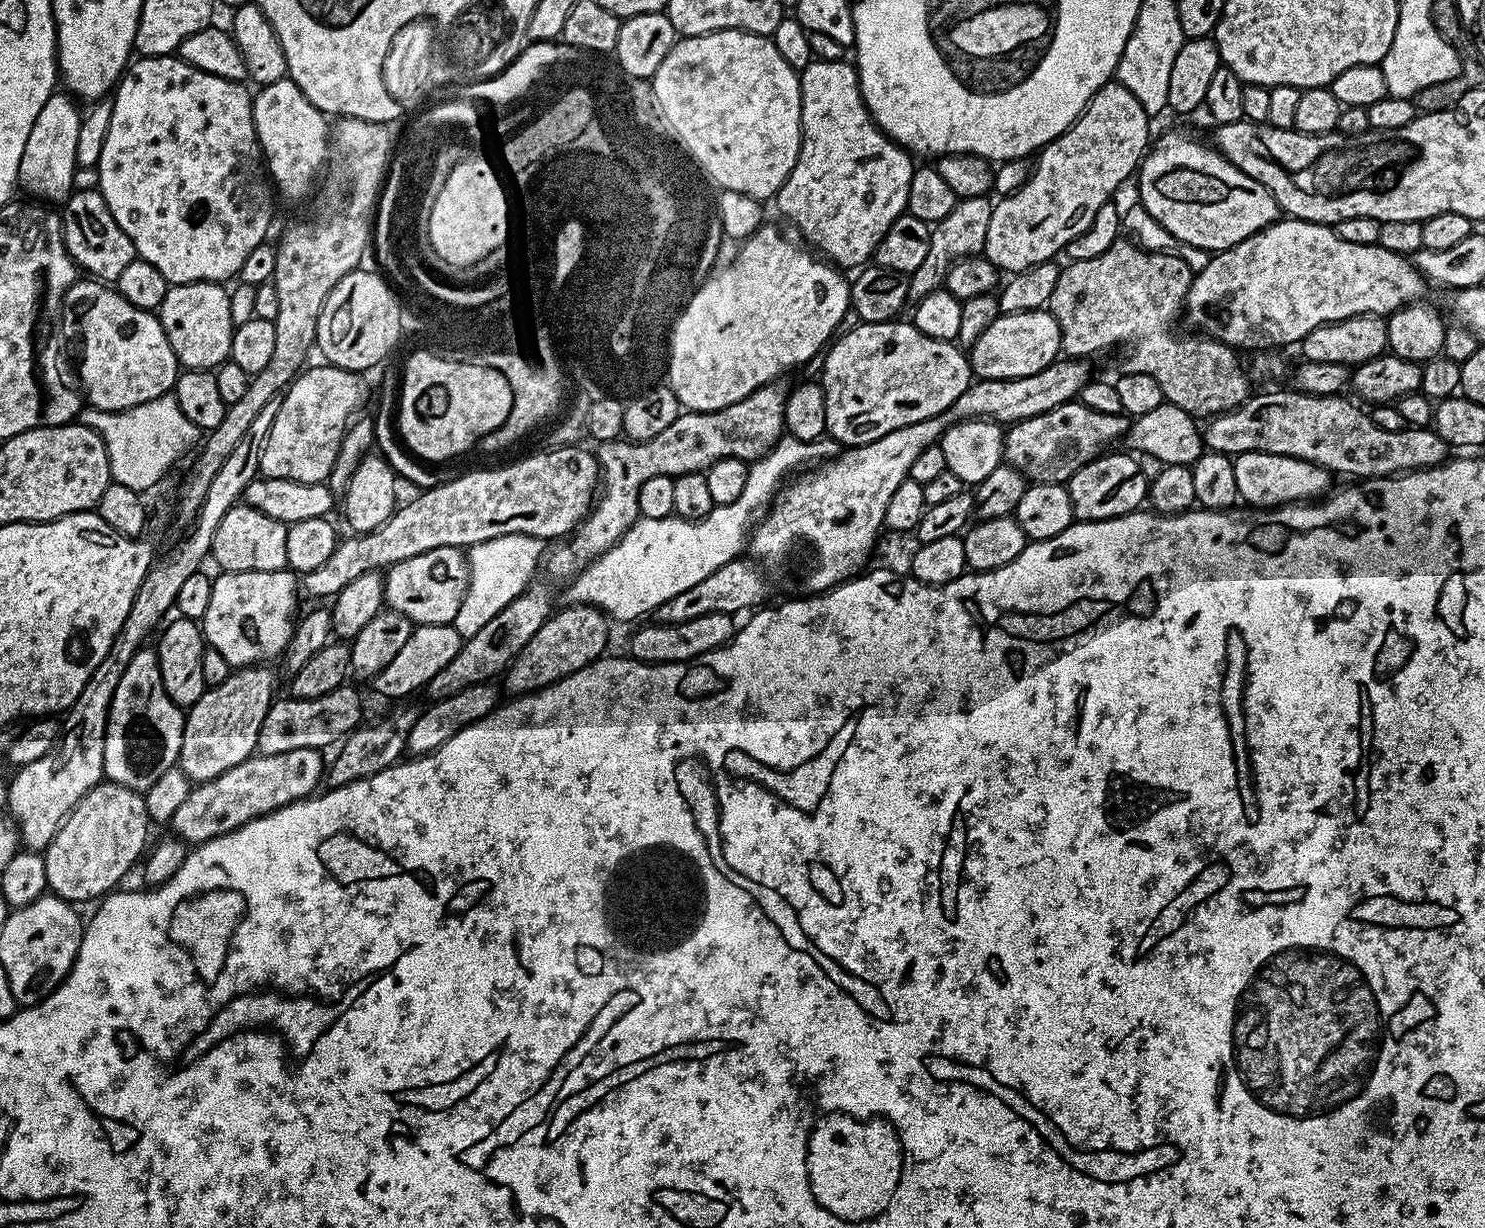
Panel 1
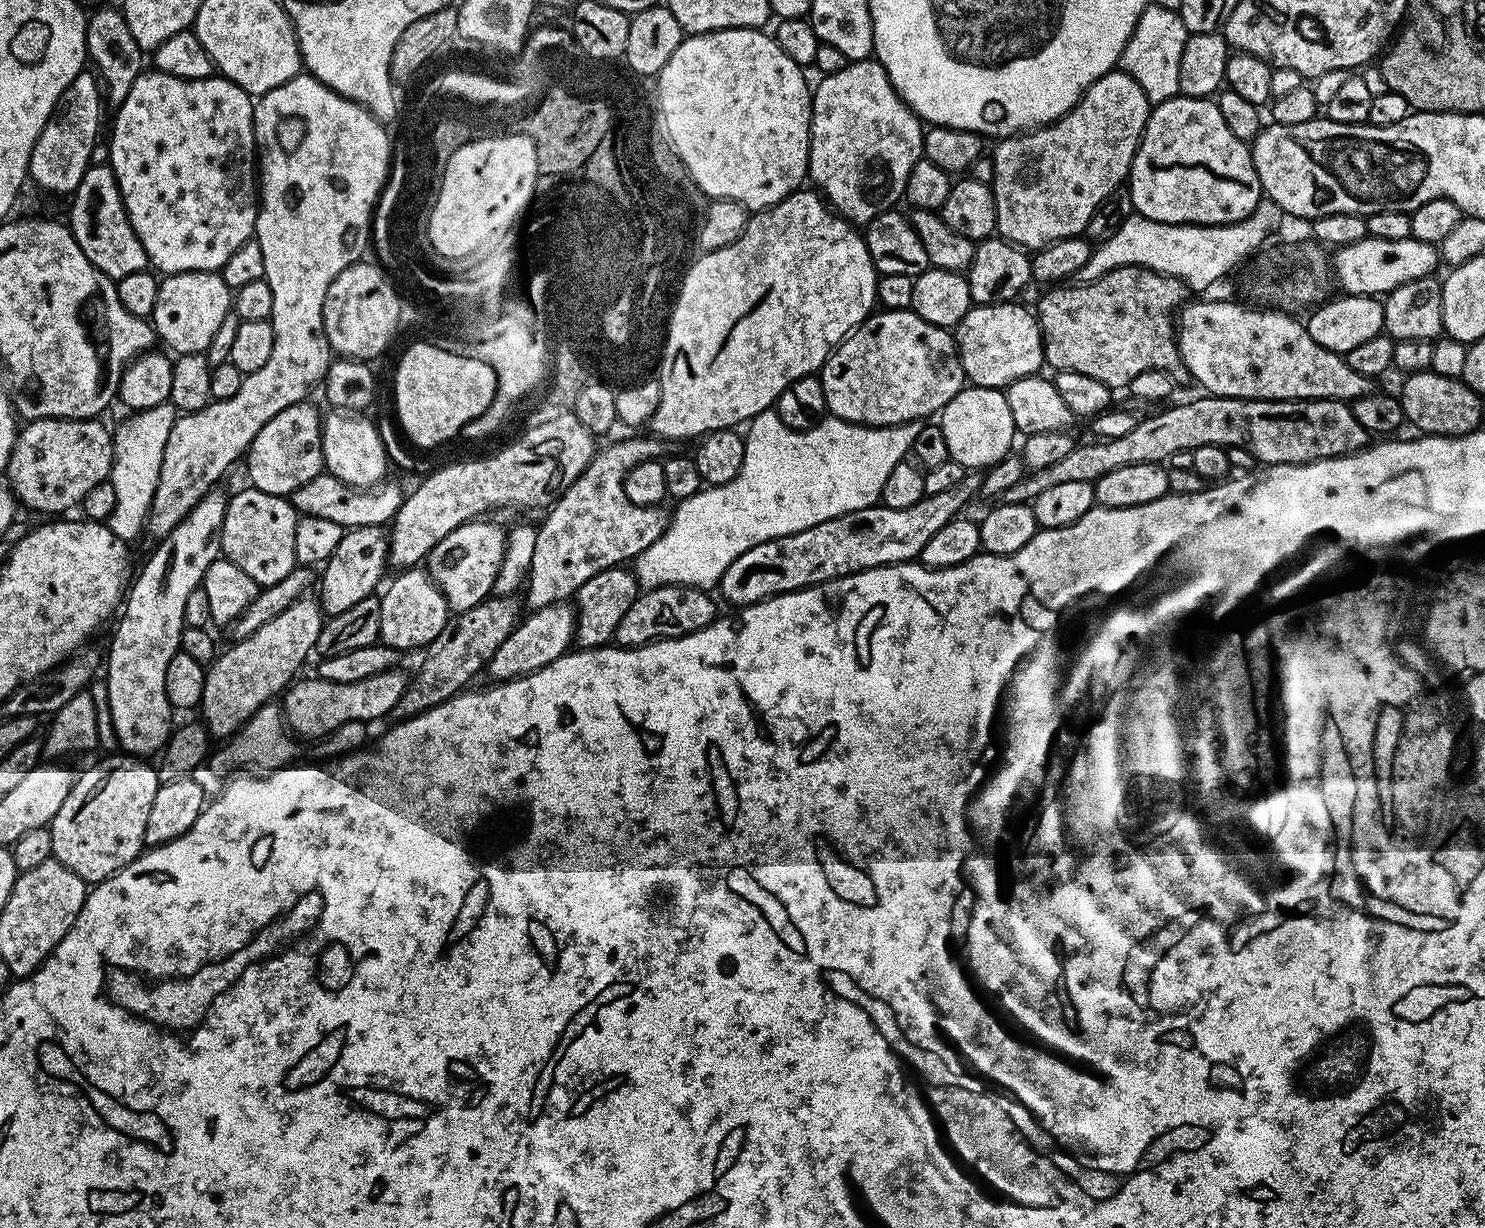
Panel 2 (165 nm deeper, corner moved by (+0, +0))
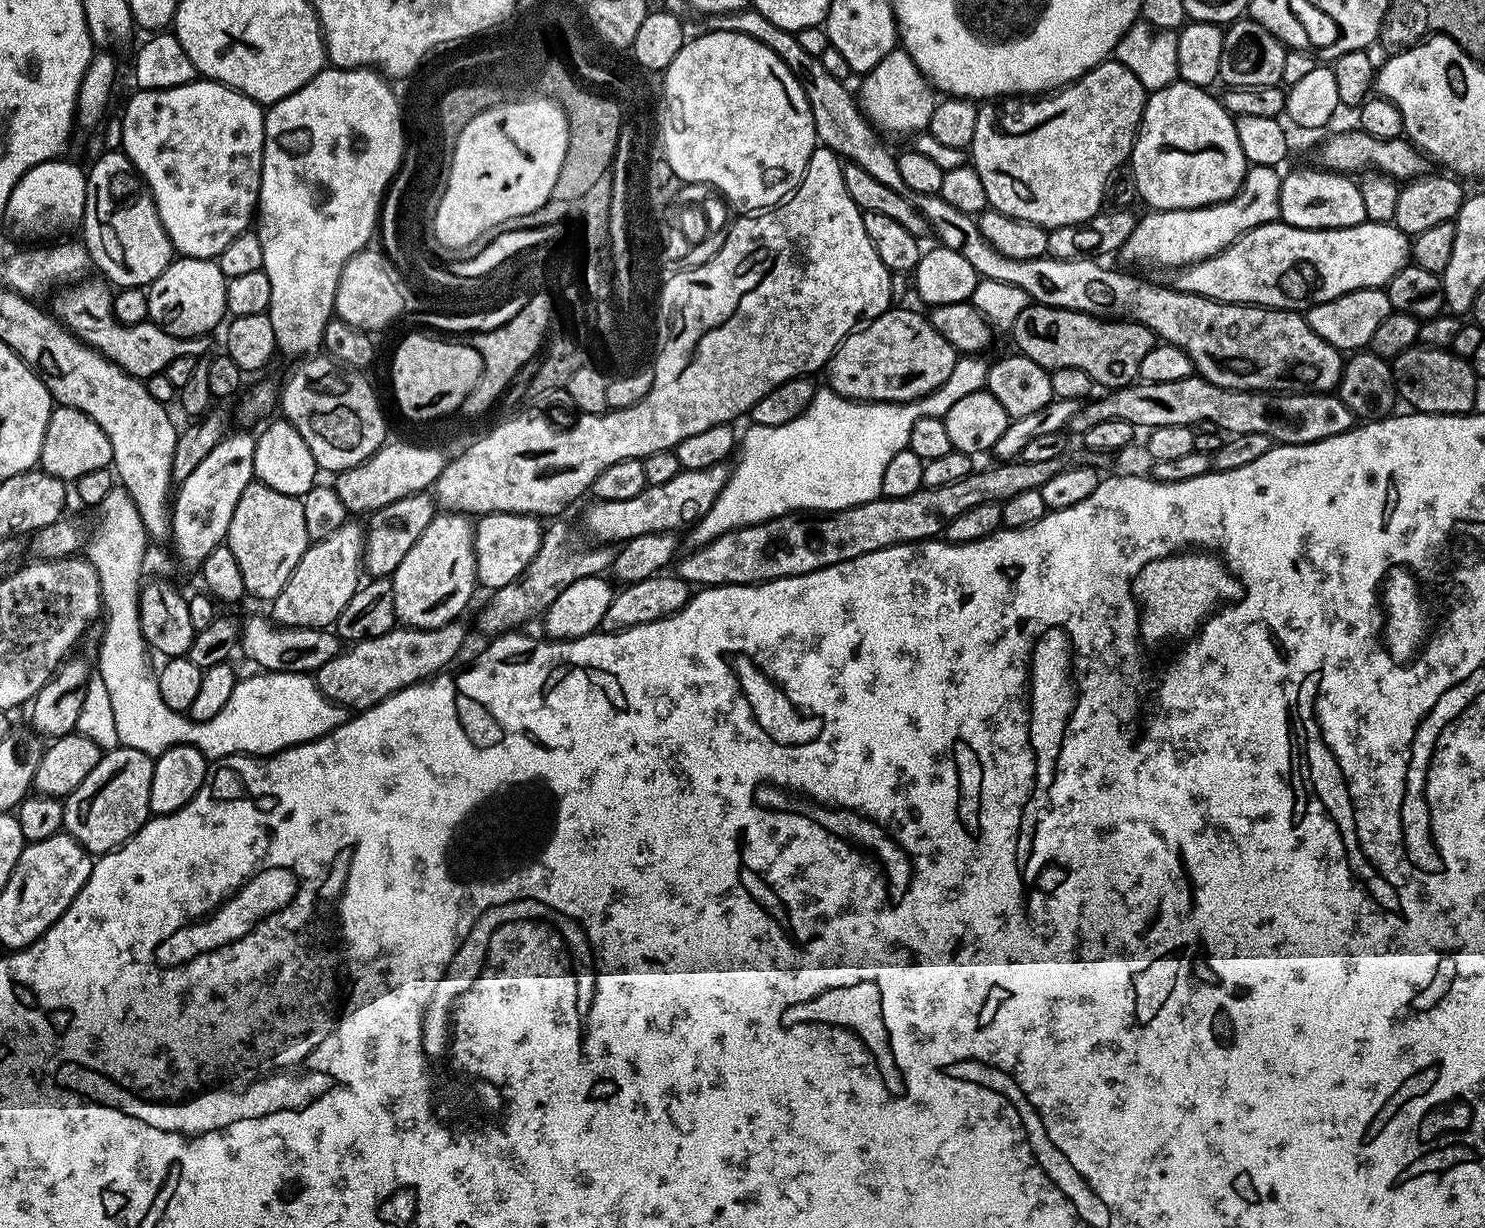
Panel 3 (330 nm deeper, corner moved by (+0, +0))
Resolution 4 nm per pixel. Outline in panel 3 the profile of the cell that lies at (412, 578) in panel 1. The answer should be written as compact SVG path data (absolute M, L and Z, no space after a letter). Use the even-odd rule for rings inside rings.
M487 512L474 524L474 554L476 578L488 590L495 590L514 582L530 566L538 554L542 539L542 524L537 517L522 516L519 512Z

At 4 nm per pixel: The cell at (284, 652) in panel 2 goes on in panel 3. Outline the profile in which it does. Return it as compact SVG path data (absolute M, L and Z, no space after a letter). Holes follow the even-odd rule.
M349 522L334 530L330 538L309 543L298 566L294 566L294 574L290 574L286 586L282 586L276 599L271 601L271 619L285 628L328 628L335 625L342 610L346 610L346 602L354 598L362 583L364 534L361 525L359 528L355 522Z

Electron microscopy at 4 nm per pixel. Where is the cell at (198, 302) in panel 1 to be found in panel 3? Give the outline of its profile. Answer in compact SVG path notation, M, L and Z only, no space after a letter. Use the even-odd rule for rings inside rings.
M189 256L173 259L156 281L147 285L148 320L166 330L166 334L175 336L202 336L211 333L211 328L219 326L220 319L222 324L228 311L227 285L215 259L199 260Z

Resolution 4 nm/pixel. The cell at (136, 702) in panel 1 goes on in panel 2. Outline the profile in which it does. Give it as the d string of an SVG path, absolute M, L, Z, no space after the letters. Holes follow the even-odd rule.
M217 486L204 495L202 502L198 502L198 506L194 506L194 510L190 510L190 514L186 514L186 518L182 518L182 522L174 526L174 530L170 530L170 534L157 543L160 545L153 550L152 557L144 564L144 569L141 572L139 569L135 573L122 604L120 625L112 636L108 656L106 652L106 668L108 664L106 687L116 742L125 753L137 758L151 757L151 752L159 753L168 743L169 735L174 728L174 723L172 724L174 709L166 698L166 666L170 666L170 658L174 658L174 654L180 651L180 633L186 627L184 623L186 598L190 598L195 588L203 585L206 570L210 570L213 562L222 556L220 539L230 499L229 493L224 493L222 489L223 487Z

